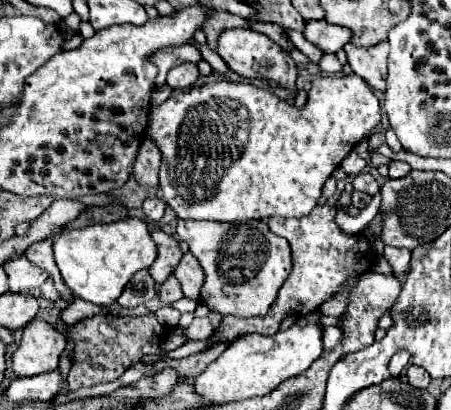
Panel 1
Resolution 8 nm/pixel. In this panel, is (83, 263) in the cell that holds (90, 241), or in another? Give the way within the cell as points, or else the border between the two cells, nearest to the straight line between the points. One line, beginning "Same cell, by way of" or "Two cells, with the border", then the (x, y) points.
Same cell, by way of (87, 252)

